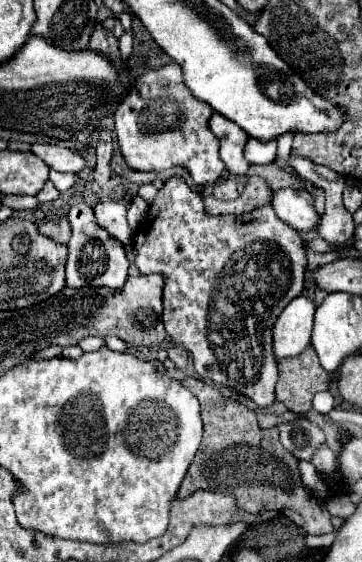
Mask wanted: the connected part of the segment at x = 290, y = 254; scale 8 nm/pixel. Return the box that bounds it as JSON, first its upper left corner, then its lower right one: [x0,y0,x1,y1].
[133,177,307,409]

